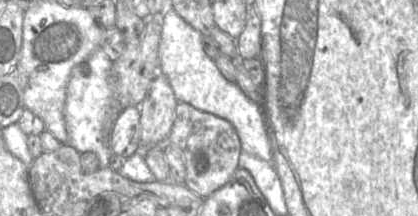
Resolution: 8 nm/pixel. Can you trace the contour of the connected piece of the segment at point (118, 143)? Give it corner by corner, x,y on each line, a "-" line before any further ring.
137,106
125,108
116,118
109,146
112,153
129,158
134,153
145,154
146,148
140,145
140,111

